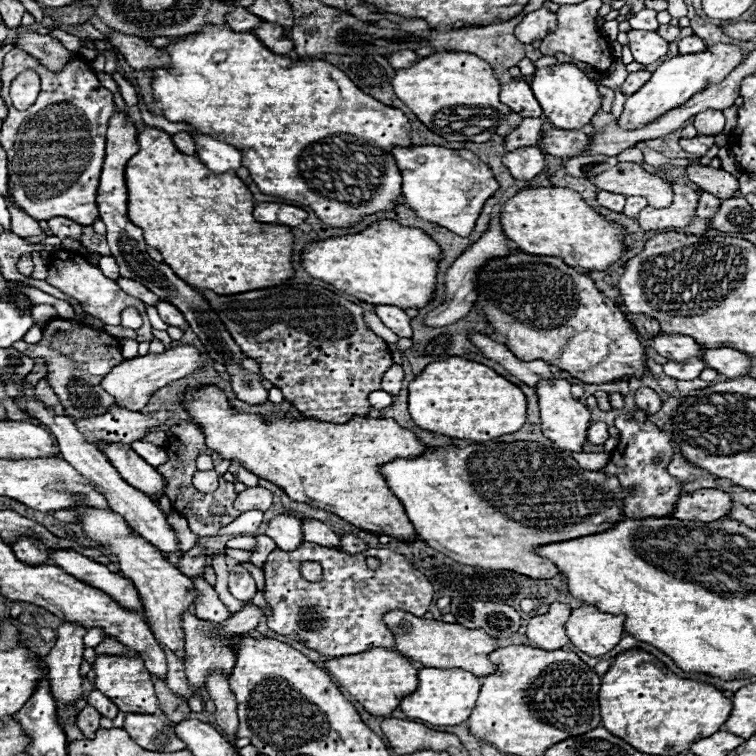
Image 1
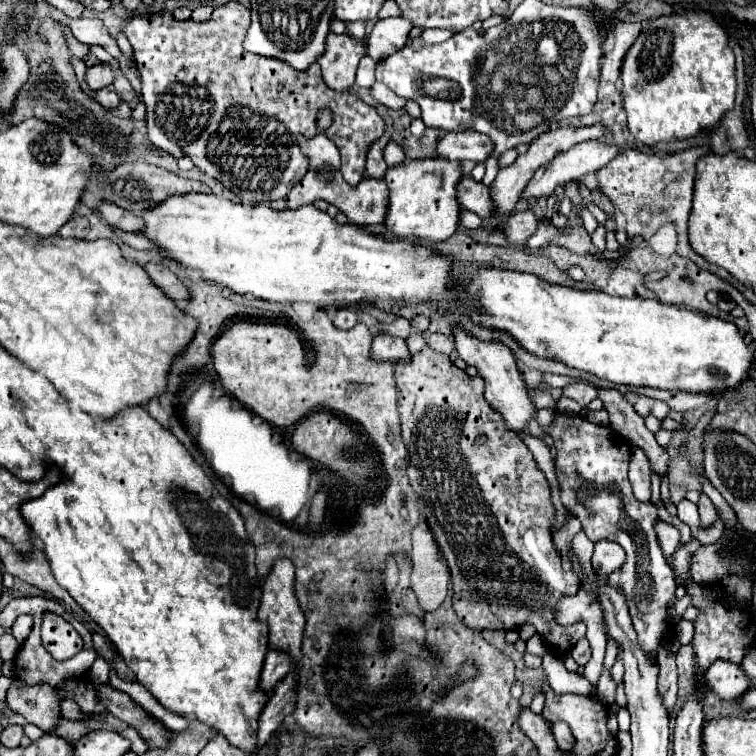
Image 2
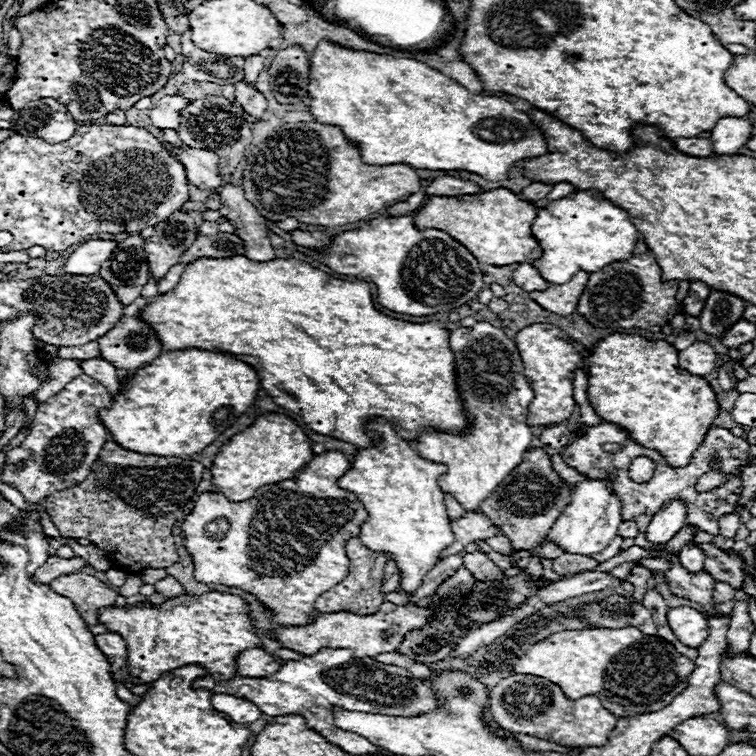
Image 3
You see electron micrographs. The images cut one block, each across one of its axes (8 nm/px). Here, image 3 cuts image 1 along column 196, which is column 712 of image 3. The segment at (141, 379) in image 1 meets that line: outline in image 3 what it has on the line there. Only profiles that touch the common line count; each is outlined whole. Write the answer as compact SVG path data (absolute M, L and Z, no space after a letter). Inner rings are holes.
M694 342L692 346L678 350L678 364L694 376L706 376L716 366L716 354L706 342Z

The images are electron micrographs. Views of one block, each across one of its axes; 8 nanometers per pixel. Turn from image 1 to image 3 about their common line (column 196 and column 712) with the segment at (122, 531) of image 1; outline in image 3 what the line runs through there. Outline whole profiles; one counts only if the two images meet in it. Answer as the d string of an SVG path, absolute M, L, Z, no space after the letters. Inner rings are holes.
M716 582L714 592L712 592L716 604L724 604L728 600L734 600L734 594L736 594L736 590L732 586L728 586L726 582Z

